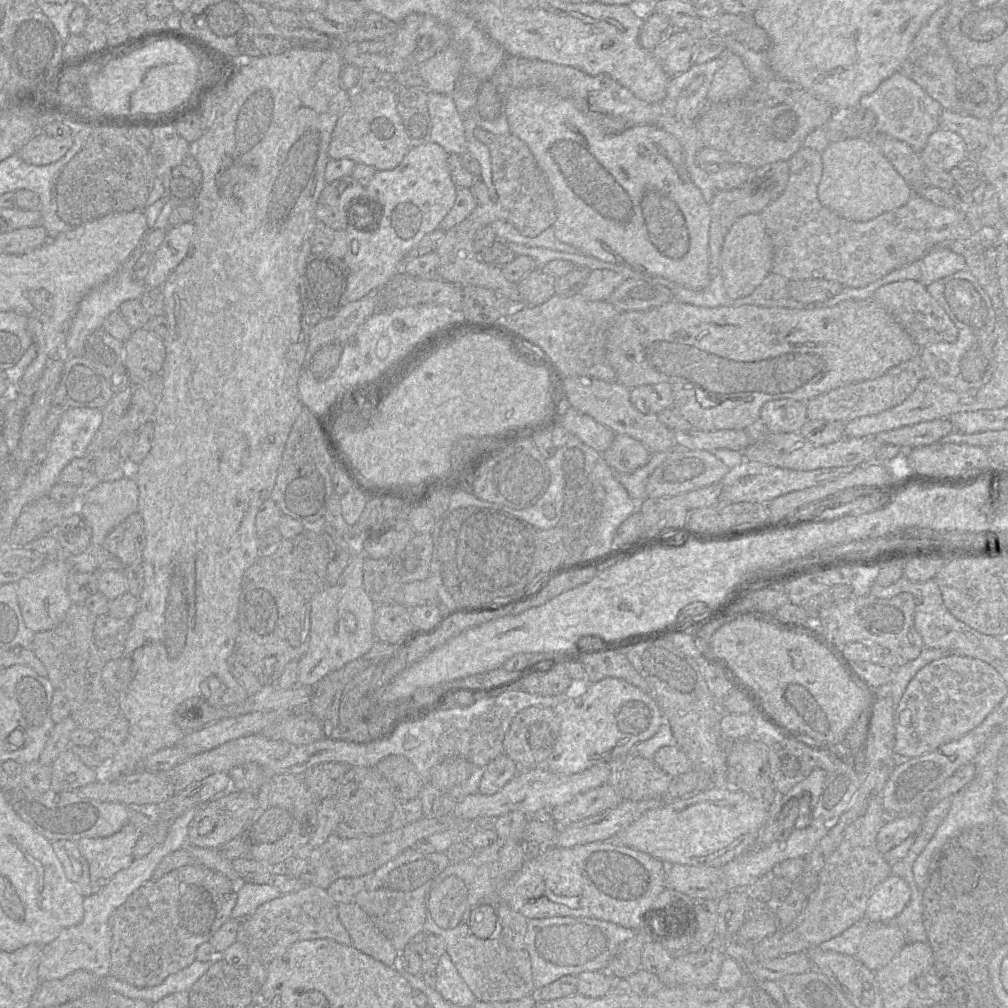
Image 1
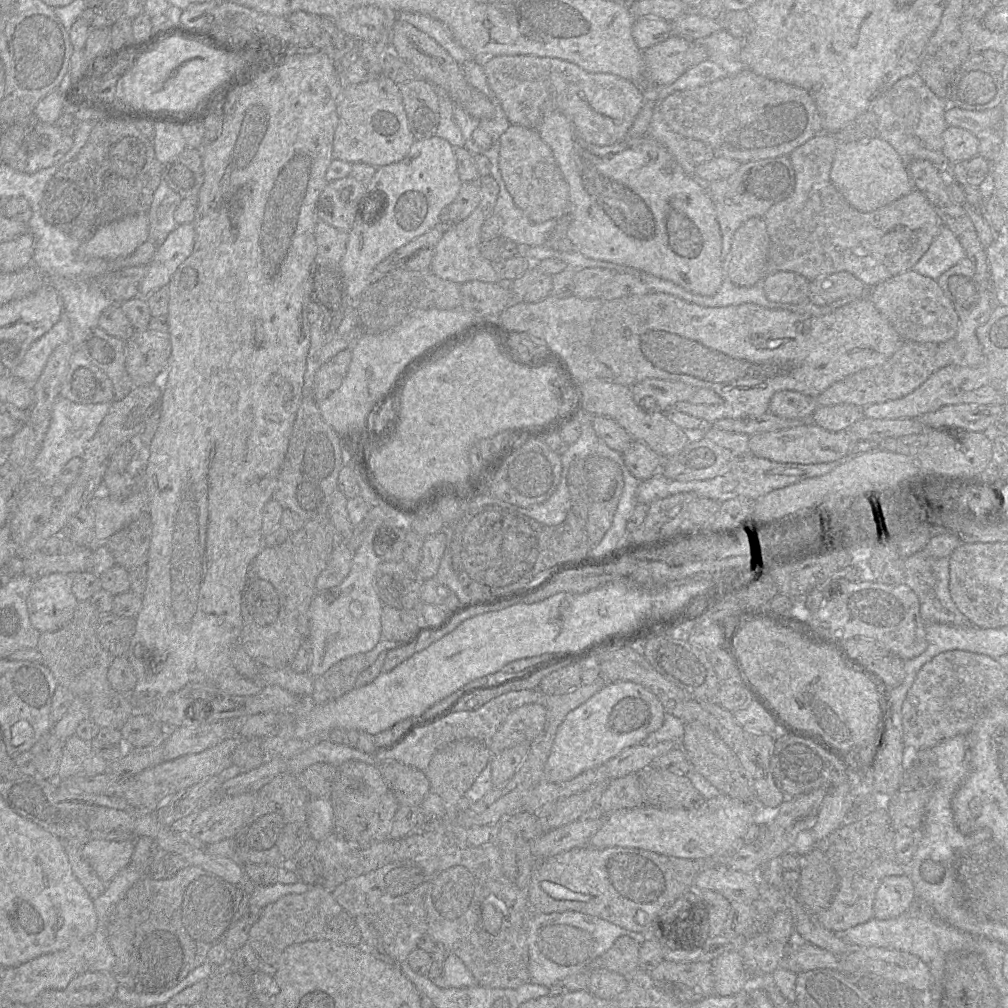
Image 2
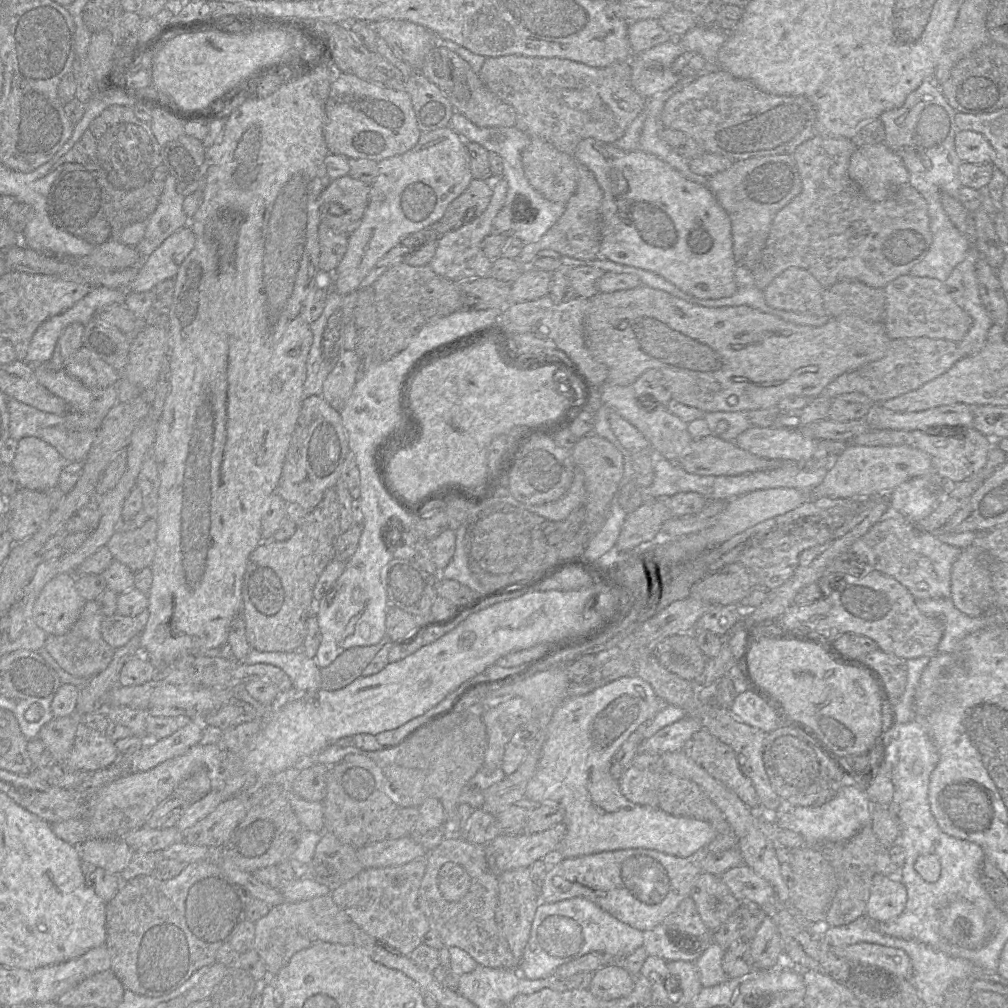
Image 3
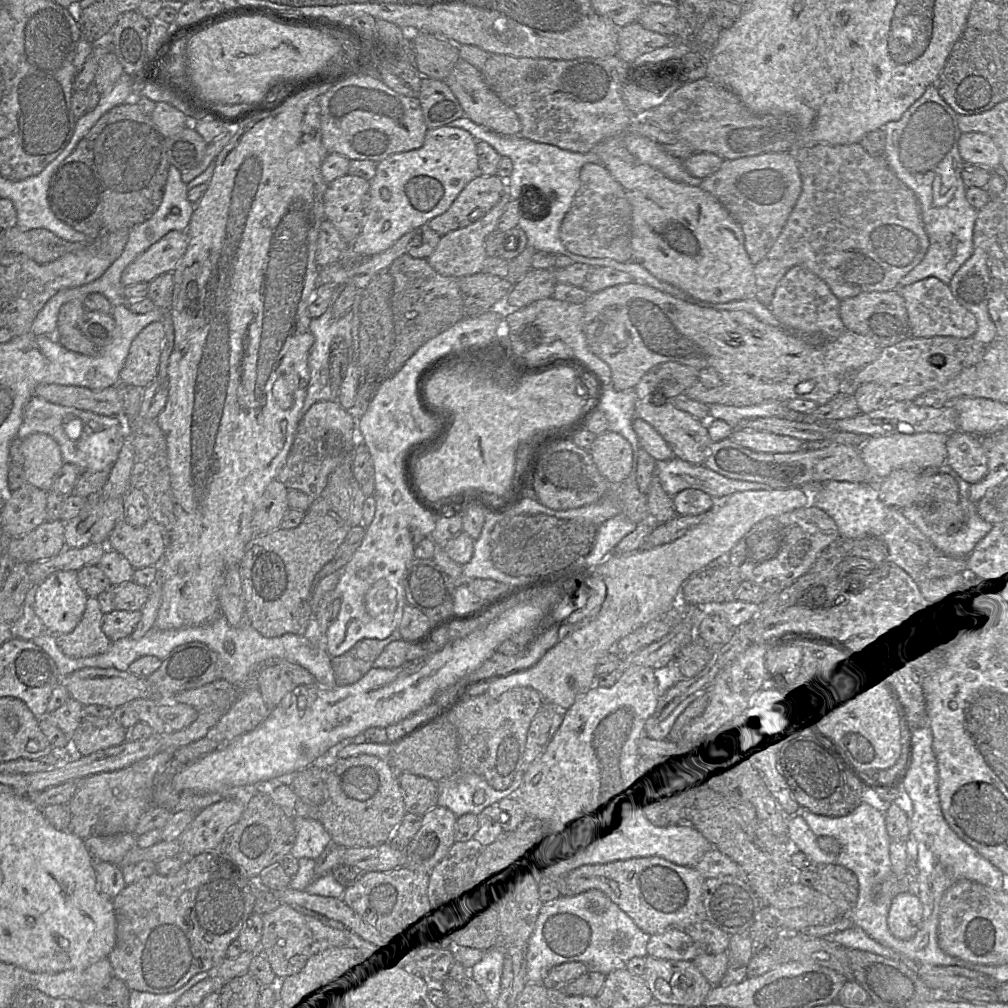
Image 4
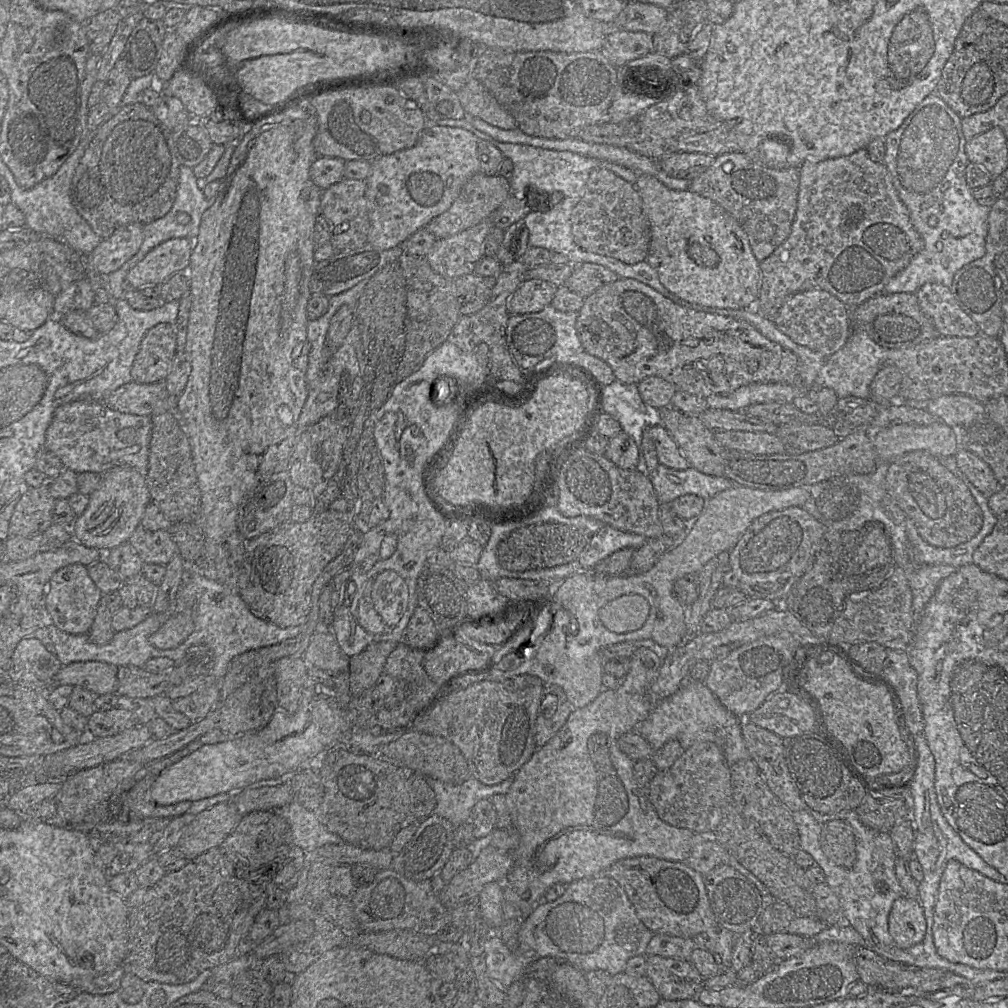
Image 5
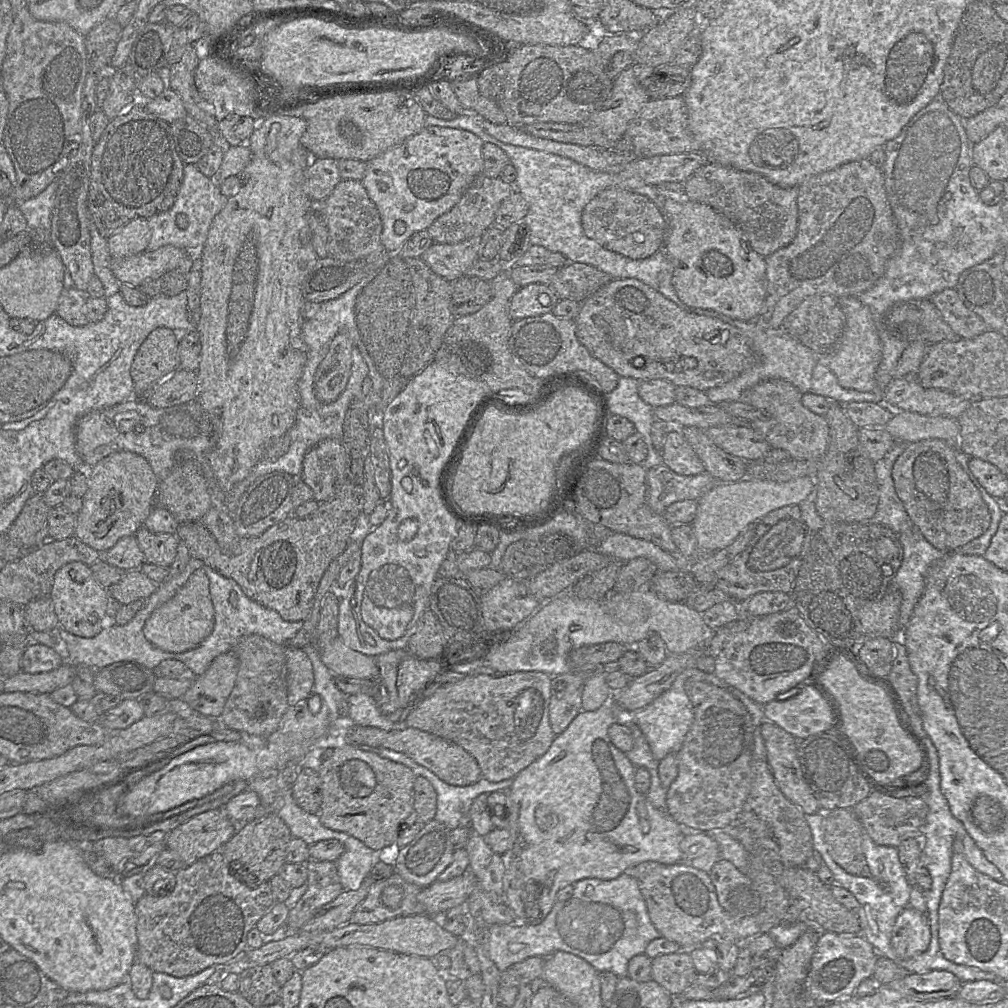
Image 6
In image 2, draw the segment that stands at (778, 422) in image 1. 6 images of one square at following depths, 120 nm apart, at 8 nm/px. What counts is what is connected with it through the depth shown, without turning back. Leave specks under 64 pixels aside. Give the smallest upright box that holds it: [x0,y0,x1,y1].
[768,391,817,420]

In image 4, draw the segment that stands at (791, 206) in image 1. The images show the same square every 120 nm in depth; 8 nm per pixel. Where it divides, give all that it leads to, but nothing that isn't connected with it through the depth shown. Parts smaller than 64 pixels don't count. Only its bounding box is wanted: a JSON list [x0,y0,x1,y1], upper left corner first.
[754,143,930,307]

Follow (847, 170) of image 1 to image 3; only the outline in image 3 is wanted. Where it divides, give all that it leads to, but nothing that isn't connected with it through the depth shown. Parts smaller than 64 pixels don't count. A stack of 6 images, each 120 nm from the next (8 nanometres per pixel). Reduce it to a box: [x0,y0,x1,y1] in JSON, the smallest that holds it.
[848,143,910,202]

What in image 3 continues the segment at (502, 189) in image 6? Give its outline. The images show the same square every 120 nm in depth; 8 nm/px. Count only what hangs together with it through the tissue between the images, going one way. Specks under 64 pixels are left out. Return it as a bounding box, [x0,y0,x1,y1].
[428,178,492,235]

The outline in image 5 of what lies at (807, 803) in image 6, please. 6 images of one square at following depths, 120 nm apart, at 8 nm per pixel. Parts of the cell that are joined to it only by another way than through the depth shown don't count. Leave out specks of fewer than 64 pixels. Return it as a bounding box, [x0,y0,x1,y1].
[741,720,811,813]

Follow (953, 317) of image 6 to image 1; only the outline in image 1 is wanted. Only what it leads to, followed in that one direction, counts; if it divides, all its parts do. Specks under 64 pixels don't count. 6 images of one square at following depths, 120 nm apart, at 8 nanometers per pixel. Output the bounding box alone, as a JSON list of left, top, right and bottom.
[871,280,957,348]

